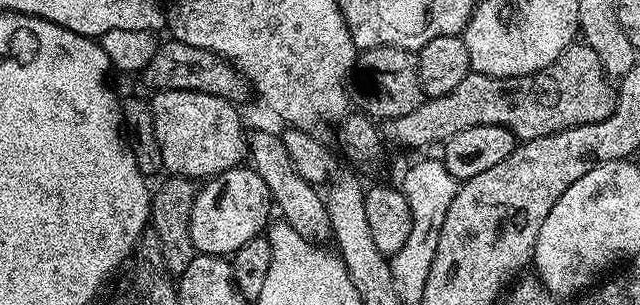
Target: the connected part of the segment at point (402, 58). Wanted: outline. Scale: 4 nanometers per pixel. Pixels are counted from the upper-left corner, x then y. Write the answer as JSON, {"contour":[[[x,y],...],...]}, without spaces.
{"contour":[[[395,46],[361,51],[352,71],[352,86],[353,82],[358,89],[357,109],[375,120],[408,116],[408,112],[416,112],[424,100],[417,57],[411,51]]]}

